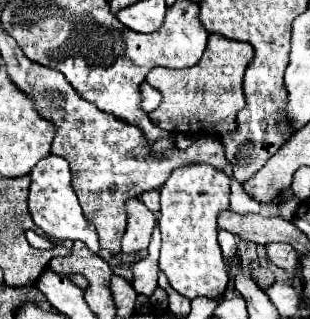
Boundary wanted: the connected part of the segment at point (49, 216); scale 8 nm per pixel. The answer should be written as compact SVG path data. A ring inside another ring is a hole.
M49 155L41 159L31 171L31 191L29 191L29 211L35 225L51 239L59 241L83 241L91 253L99 255L99 237L95 233L95 225L91 225L77 201L77 195L71 187L71 169L63 157Z

